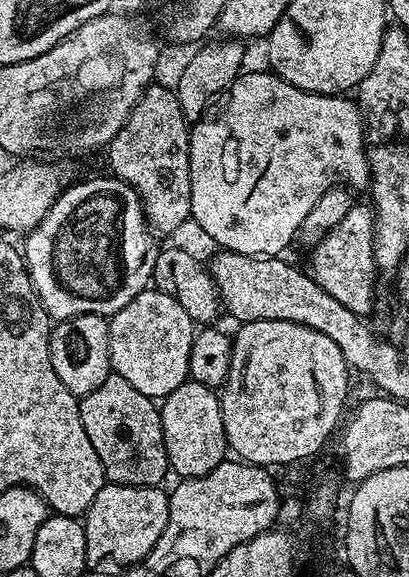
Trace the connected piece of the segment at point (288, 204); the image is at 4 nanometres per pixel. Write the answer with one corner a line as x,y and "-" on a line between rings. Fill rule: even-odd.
264,71
264,73
240,72
239,76
226,90
227,106
223,113
216,117
204,116
194,122
190,130
188,143
189,157
189,183
192,185
192,203
190,218
205,229
205,233
211,235
216,246
220,250
229,253
240,253
250,257
278,257
291,245
291,240
302,230
306,216
313,210
315,204
321,199
325,191
335,186
346,186
351,191
357,189
366,190
371,184
371,164
367,161
367,145
365,144
365,122
363,114
354,100
350,101
347,95
332,95
329,93
310,93
301,87
293,87
285,79
281,79
276,73

